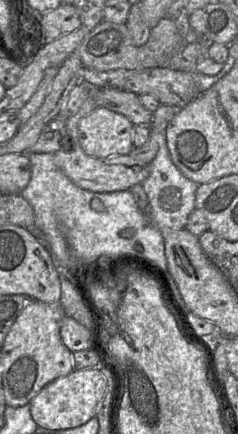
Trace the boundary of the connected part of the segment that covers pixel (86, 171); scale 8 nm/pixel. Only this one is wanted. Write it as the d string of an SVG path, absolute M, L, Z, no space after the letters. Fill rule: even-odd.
M89 96L80 109L66 122L65 136L62 147L54 153L56 166L78 187L92 192L106 193L129 190L132 186L142 183L149 175L149 164L138 163L131 155L109 156L96 158L88 156L79 143L78 123L97 107L95 100Z

